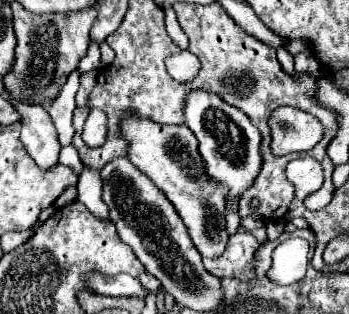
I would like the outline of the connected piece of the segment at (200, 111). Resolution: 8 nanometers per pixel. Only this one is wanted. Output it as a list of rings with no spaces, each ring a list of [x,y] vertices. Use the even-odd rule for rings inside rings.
[[[197,90],[187,96],[185,124],[199,140],[199,154],[205,162],[207,176],[211,176],[211,180],[215,180],[217,184],[227,186],[227,210],[229,210],[229,204],[233,200],[239,200],[243,192],[251,188],[255,176],[259,176],[259,168],[263,164],[263,158],[259,156],[259,144],[261,144],[259,130],[241,110],[225,104],[219,96],[205,90]]]

